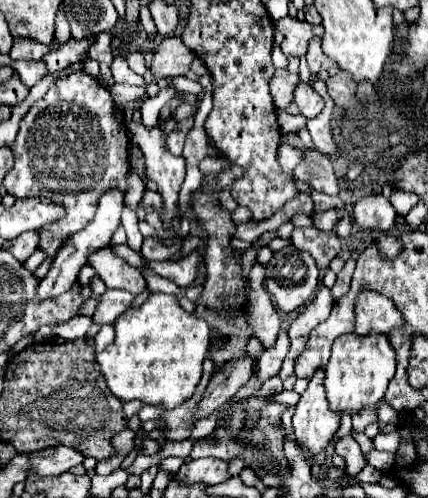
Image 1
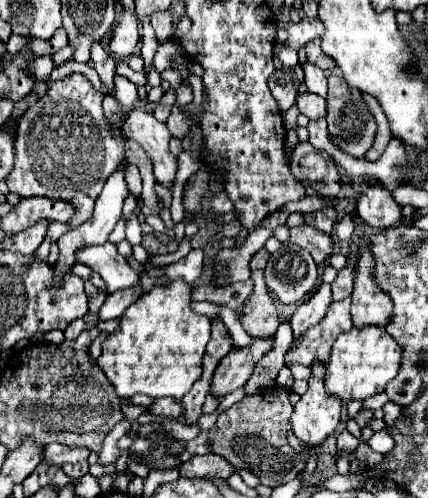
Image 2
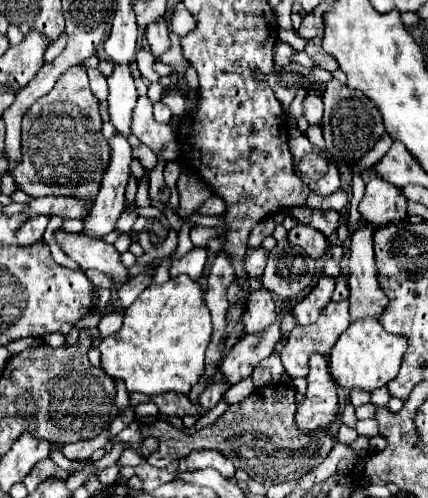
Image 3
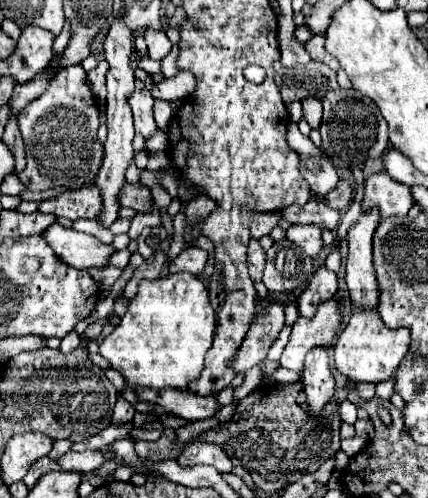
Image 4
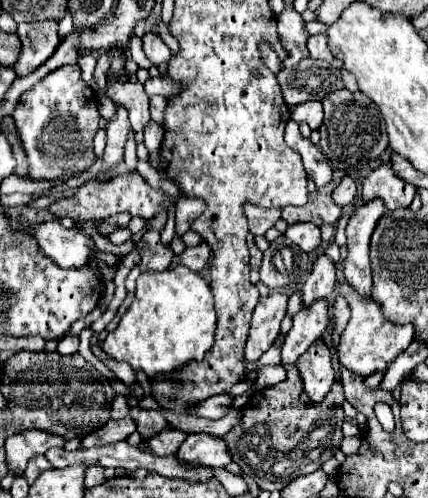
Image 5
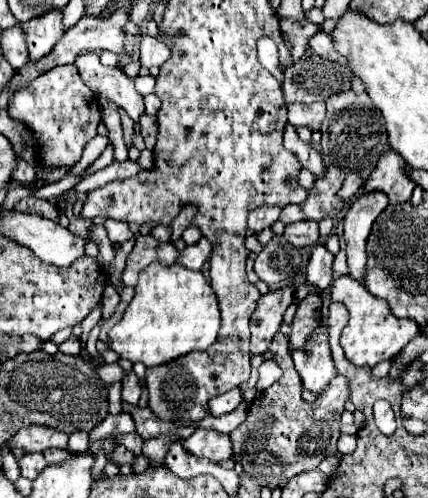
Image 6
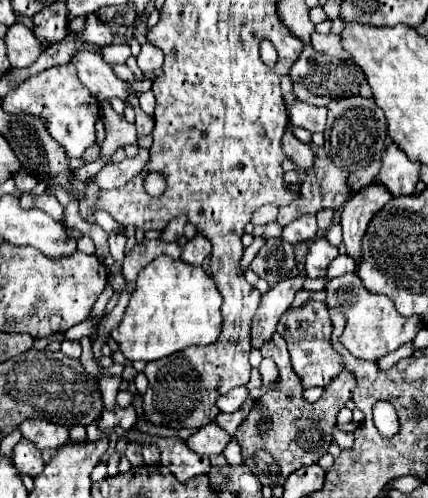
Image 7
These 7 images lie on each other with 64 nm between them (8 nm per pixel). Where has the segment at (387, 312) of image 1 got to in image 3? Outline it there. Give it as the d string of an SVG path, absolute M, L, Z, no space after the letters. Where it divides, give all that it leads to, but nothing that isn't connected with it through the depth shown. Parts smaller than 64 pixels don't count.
M366 224L352 234L350 254L350 316L354 320L380 318L388 306L388 298L376 280L376 264L372 250L372 228Z

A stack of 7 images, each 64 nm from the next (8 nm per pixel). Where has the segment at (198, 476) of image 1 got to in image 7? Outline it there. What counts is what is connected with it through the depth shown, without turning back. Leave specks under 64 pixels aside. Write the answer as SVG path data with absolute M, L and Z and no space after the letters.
M206 424L204 428L198 428L188 440L188 448L194 450L196 454L204 454L204 456L210 456L210 454L222 454L224 448L228 446L232 438L228 436L228 432L224 432L218 424Z

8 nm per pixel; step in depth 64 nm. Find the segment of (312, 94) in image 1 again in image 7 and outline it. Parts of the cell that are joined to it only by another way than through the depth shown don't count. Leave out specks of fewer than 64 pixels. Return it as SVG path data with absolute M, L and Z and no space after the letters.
M294 102L294 104L290 104L290 124L302 126L310 132L324 132L326 108L310 106L304 102Z

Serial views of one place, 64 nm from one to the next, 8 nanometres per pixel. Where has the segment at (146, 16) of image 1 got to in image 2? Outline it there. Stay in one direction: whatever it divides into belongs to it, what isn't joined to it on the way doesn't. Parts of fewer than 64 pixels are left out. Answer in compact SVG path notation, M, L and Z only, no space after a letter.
M145 17L142 21L142 43L140 54L144 61L144 71L148 72L152 68L153 58L158 49L155 32L151 26L149 17Z

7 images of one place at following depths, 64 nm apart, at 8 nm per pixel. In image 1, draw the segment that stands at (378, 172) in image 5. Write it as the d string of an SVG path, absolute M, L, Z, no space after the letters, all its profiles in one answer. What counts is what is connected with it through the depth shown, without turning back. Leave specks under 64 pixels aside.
M382 194L360 198L354 204L354 224L358 230L390 232L394 228L396 210Z

